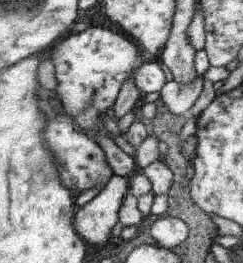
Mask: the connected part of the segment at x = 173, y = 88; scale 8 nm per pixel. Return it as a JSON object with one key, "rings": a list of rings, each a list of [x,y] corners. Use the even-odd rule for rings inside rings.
{"rings":[[[198,76],[190,84],[179,84],[175,81],[167,81],[165,86],[159,91],[160,99],[168,106],[168,109],[176,115],[183,115],[187,110],[193,108],[193,104],[197,100],[203,81]]]}

